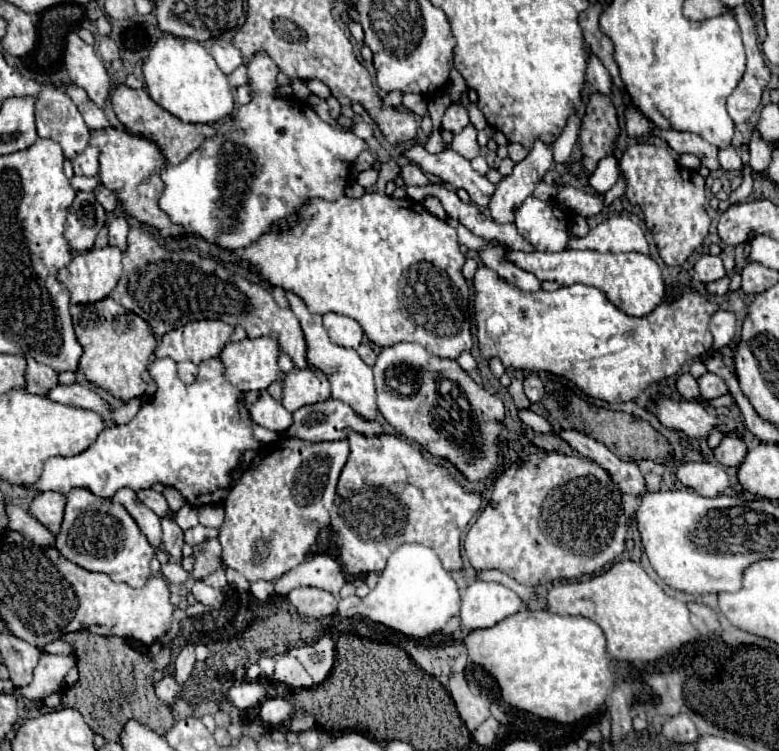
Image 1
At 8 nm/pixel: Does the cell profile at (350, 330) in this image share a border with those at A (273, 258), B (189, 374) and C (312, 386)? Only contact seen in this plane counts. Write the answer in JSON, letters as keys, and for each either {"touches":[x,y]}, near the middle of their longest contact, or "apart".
{"A":{"touches":[347,315]},"B":"apart","C":"apart"}

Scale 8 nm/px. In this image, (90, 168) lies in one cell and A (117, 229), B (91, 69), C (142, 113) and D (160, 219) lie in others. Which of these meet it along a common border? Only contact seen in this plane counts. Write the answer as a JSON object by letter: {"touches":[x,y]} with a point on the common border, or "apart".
{"A":"apart","B":"apart","C":"apart","D":{"touches":[98,156]}}

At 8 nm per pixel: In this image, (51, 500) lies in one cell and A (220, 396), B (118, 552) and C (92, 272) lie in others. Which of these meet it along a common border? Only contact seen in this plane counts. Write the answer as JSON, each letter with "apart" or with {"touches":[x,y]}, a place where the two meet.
{"A":{"touches":[52,491]},"B":{"touches":[63,514]},"C":"apart"}

